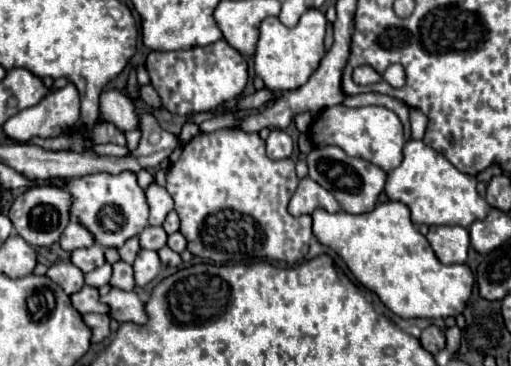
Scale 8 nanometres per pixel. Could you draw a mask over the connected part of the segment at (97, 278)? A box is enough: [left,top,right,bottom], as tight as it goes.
[85,263,111,287]

